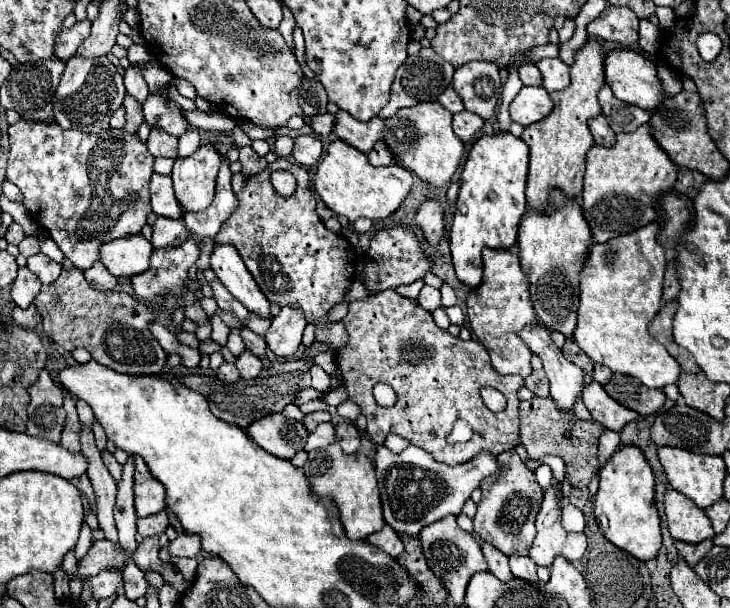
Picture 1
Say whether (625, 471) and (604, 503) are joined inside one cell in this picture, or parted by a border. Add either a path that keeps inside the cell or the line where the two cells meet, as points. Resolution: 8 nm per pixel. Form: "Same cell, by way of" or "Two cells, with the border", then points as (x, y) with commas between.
Same cell, by way of (618, 487)

